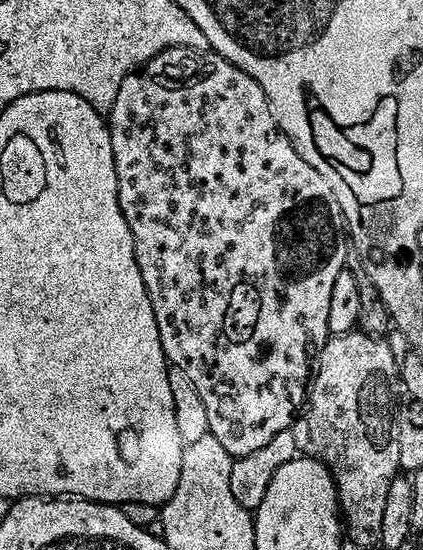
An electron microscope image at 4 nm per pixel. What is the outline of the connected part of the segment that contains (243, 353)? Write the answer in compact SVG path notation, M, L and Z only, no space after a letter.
M166 49L160 57L154 57L148 65L130 73L124 79L117 103L109 115L109 128L113 139L121 211L129 223L129 231L133 231L137 267L141 267L141 279L145 279L147 294L157 315L157 327L161 331L161 343L168 362L174 368L185 371L185 375L189 375L197 387L201 403L205 403L205 411L209 411L210 436L215 437L225 451L229 451L232 459L253 455L253 451L261 451L261 447L277 439L281 431L294 426L299 408L302 405L304 408L309 397L308 382L313 377L313 354L317 347L326 345L332 336L329 331L329 303L333 303L337 275L348 268L349 234L341 203L337 203L333 187L325 183L325 175L309 167L291 140L279 130L265 91L261 91L258 83L245 75L245 71L233 67L233 63L214 51L192 53L182 49Z

